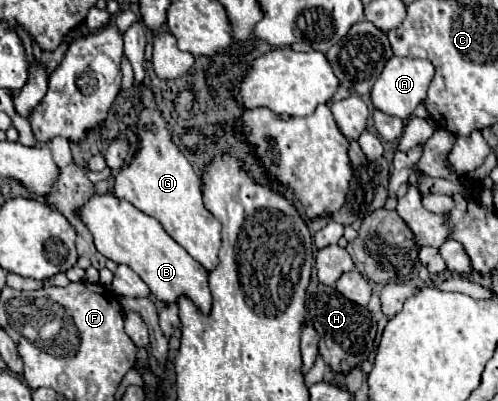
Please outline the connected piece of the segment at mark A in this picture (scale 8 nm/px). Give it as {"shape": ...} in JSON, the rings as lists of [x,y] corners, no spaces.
{"shape":[[[393,56],[387,62],[387,66],[383,68],[383,72],[377,78],[377,82],[373,84],[373,90],[371,90],[373,106],[377,110],[381,110],[383,114],[389,114],[389,116],[397,116],[401,120],[407,120],[413,114],[413,110],[417,108],[417,104],[421,104],[425,100],[429,82],[433,80],[433,72],[435,72],[435,68],[427,60]]]}

